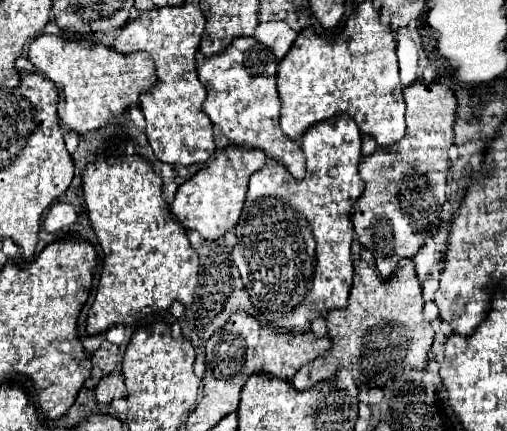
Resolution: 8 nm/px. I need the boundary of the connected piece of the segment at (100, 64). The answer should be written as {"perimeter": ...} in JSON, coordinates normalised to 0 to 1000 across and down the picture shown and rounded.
{"perimeter":[[[87,79],[87,84],[75,84],[59,102],[55,135],[67,148],[71,167],[99,181],[114,200],[114,209],[118,209],[118,237],[114,237],[118,288],[126,302],[150,306],[154,316],[178,316],[178,311],[193,306],[197,297],[213,292],[221,274],[237,274],[256,246],[272,246],[276,227],[284,218],[300,218],[300,209],[308,200],[304,144],[296,139],[296,130],[288,121],[264,121],[264,125],[245,130],[245,125],[225,121],[225,111],[209,111],[201,102],[181,107],[181,102],[162,102],[154,93],[122,93],[114,84]]]}

